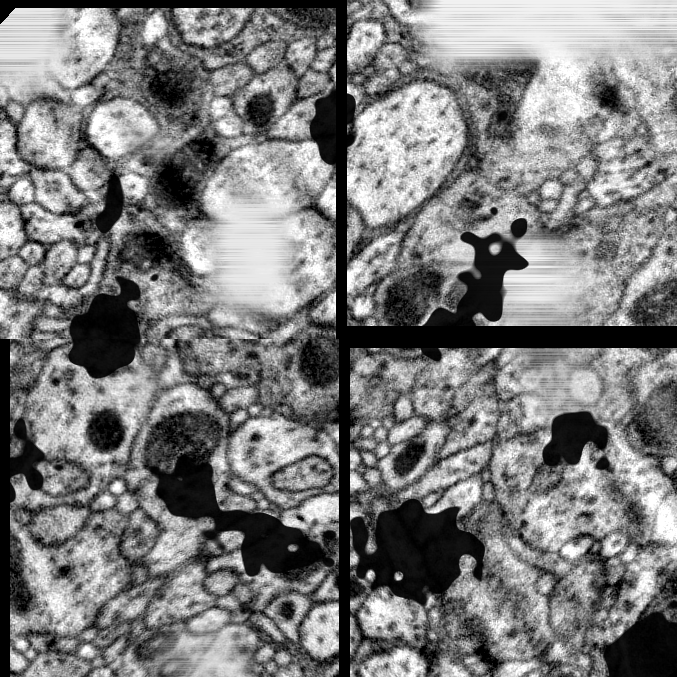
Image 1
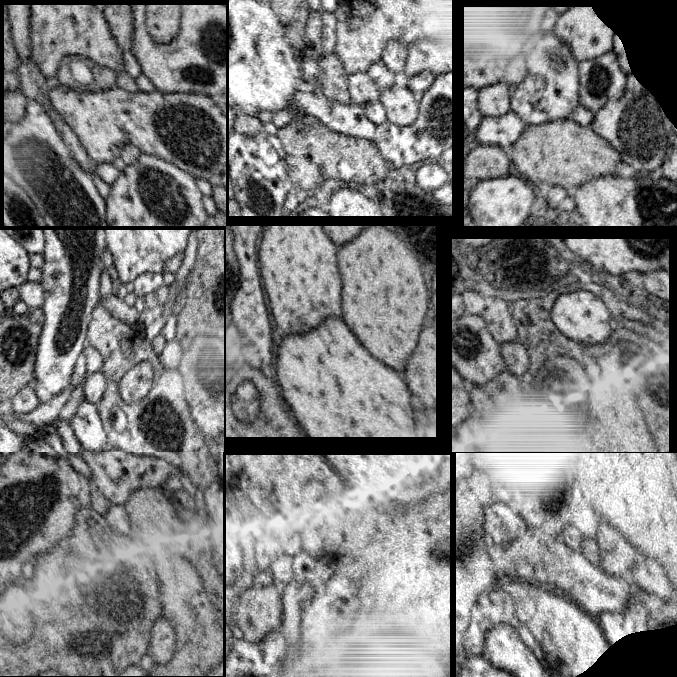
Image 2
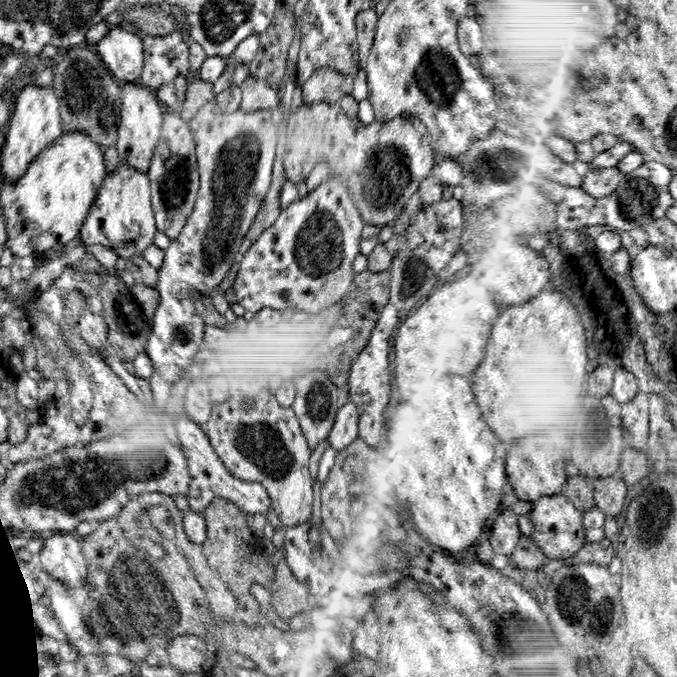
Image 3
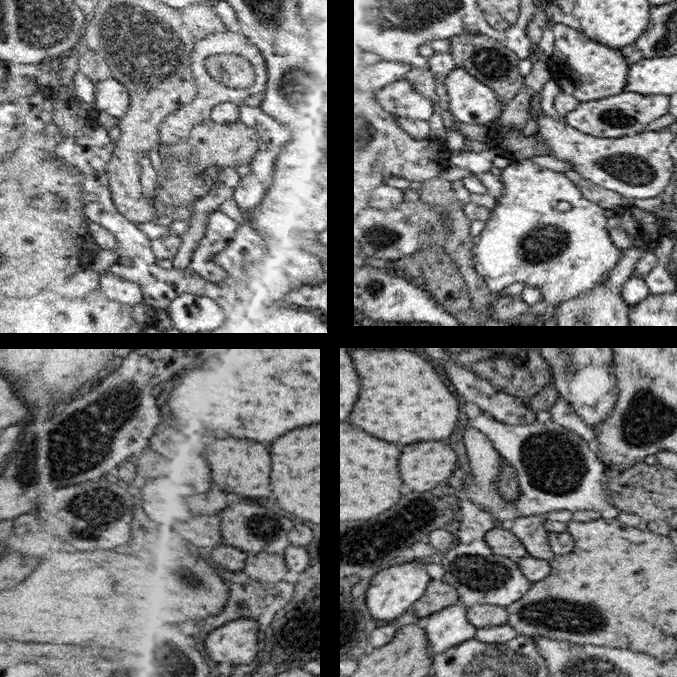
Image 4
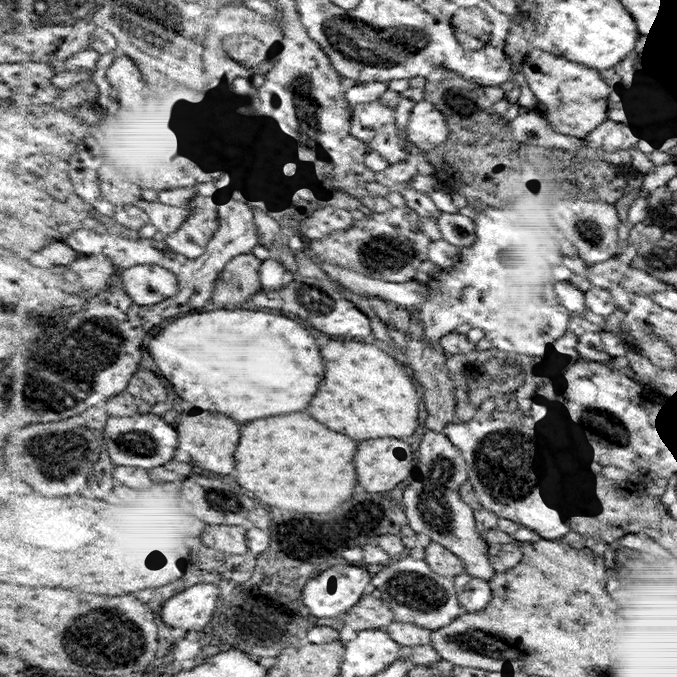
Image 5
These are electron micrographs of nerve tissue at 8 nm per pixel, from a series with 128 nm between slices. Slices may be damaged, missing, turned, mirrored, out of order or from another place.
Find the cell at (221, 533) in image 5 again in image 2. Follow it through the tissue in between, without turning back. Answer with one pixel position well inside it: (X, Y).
(496, 318)

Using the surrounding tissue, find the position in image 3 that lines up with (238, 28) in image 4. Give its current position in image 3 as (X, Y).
(107, 513)

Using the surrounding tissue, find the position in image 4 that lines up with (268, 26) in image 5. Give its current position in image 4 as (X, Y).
(257, 44)

